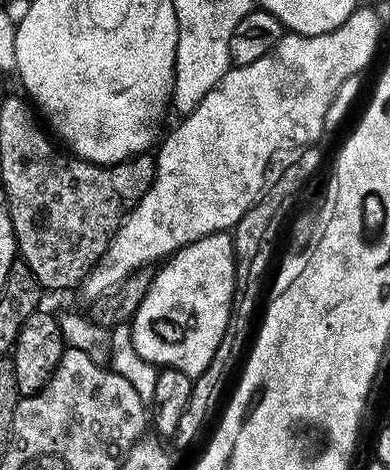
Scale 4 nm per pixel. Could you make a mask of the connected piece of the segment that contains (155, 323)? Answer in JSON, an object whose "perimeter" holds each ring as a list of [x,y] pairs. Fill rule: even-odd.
{"perimeter":[[[213,232],[210,236],[199,238],[174,252],[158,268],[161,269],[152,273],[149,289],[131,317],[133,345],[139,358],[157,365],[158,369],[174,368],[196,378],[207,370],[207,366],[211,366],[211,358],[215,358],[215,350],[219,350],[219,342],[223,342],[223,334],[227,330],[235,290],[232,235],[229,232]]]}

